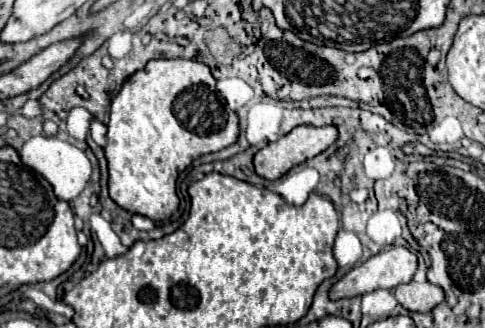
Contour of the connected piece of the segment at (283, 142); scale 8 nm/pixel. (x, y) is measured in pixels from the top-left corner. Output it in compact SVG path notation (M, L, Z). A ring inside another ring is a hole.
M296 126L286 136L270 142L254 156L256 174L266 180L278 180L290 168L318 156L338 138L336 126Z

